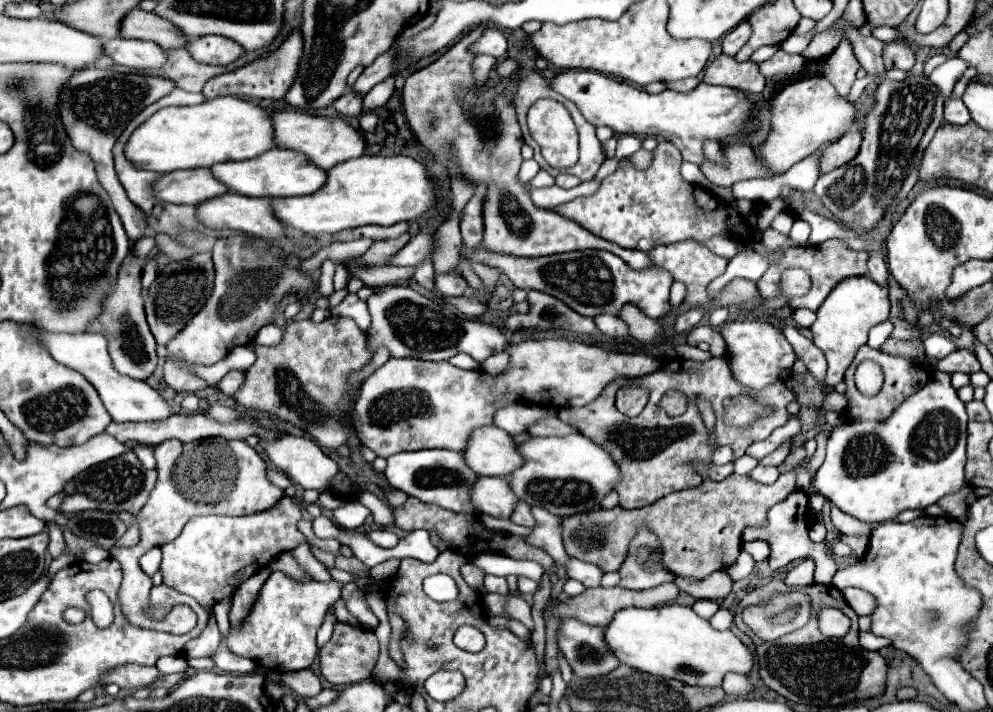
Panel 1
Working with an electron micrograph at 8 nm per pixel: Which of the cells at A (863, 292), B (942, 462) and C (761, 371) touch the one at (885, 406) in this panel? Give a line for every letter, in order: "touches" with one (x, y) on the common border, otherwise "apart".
A: touches (853, 359)
B: touches (889, 416)
C: apart

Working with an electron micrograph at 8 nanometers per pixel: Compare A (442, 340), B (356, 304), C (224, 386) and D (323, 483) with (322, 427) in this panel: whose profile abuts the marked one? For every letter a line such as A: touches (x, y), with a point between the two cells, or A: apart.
A: touches (366, 345)
B: touches (351, 319)
C: touches (242, 384)
D: touches (320, 445)

